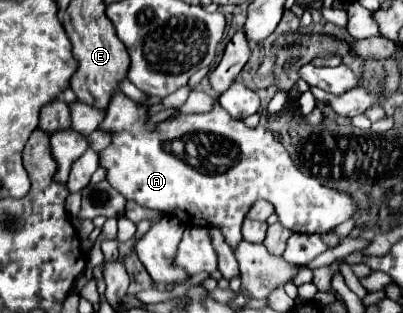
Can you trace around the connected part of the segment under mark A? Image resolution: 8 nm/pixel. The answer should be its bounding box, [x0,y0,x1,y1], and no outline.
[98,93,358,251]

